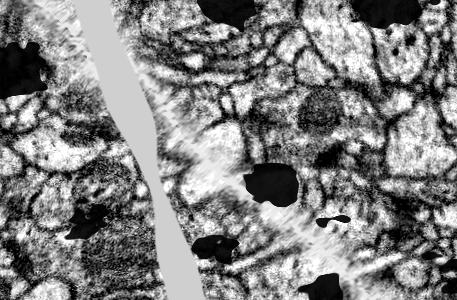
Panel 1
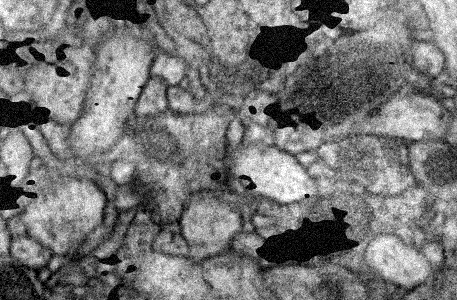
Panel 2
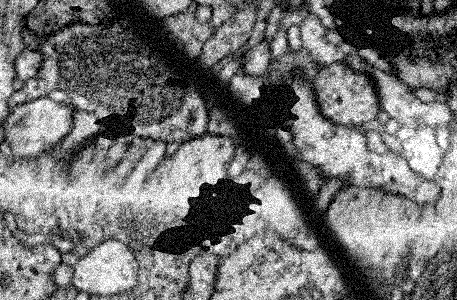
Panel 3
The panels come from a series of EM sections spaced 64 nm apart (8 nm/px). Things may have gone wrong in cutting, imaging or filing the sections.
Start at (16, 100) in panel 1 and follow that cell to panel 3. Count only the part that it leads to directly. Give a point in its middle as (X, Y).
(29, 63)

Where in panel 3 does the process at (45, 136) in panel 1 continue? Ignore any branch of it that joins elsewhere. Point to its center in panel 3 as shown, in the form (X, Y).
(36, 126)

